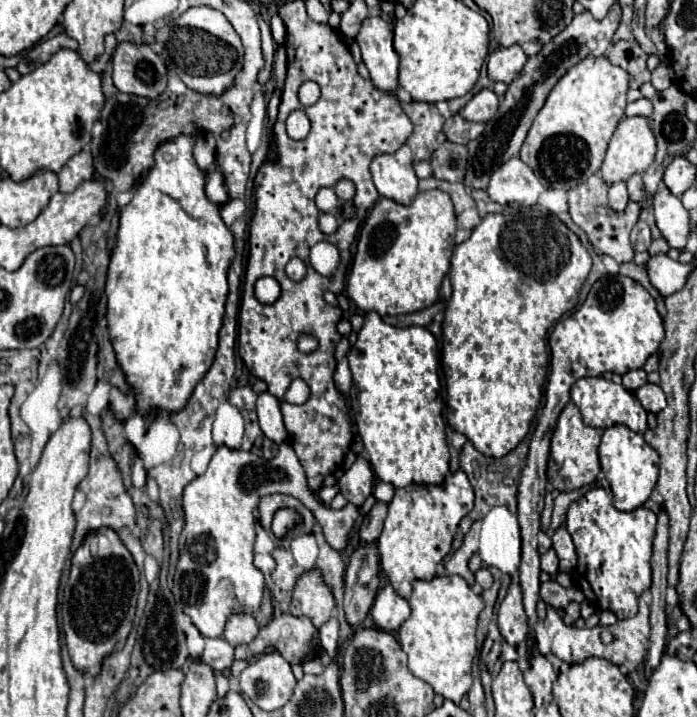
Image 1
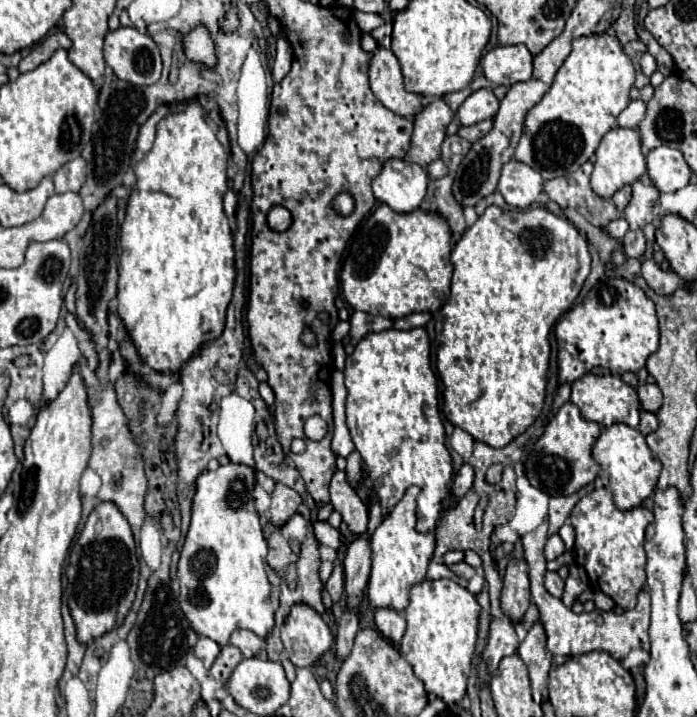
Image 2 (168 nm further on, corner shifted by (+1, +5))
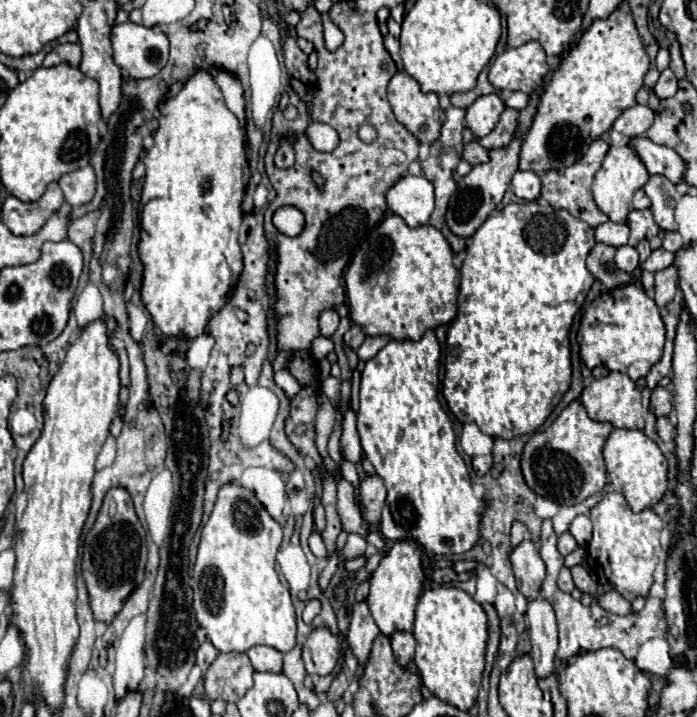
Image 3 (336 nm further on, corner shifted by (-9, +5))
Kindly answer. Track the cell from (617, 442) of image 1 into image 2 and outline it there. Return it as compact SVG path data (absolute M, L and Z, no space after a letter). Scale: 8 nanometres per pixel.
M622 423L612 425L612 427L604 427L600 437L594 443L592 455L594 455L594 461L600 465L600 469L608 473L610 489L614 493L614 503L620 511L638 507L656 489L662 465L656 459L656 455L650 451L644 435L638 429L632 429Z

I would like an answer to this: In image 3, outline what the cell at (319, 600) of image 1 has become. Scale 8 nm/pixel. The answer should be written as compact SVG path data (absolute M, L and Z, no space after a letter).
M326 627L314 629L302 647L302 659L308 675L332 673L340 653L342 653L342 643L332 631L328 631Z

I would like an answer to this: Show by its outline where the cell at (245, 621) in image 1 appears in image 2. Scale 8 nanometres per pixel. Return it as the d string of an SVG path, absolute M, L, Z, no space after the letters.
M234 631L234 635L230 637L230 643L234 647L238 647L242 651L244 657L256 657L260 653L260 649L264 647L264 641L258 639L252 631Z

